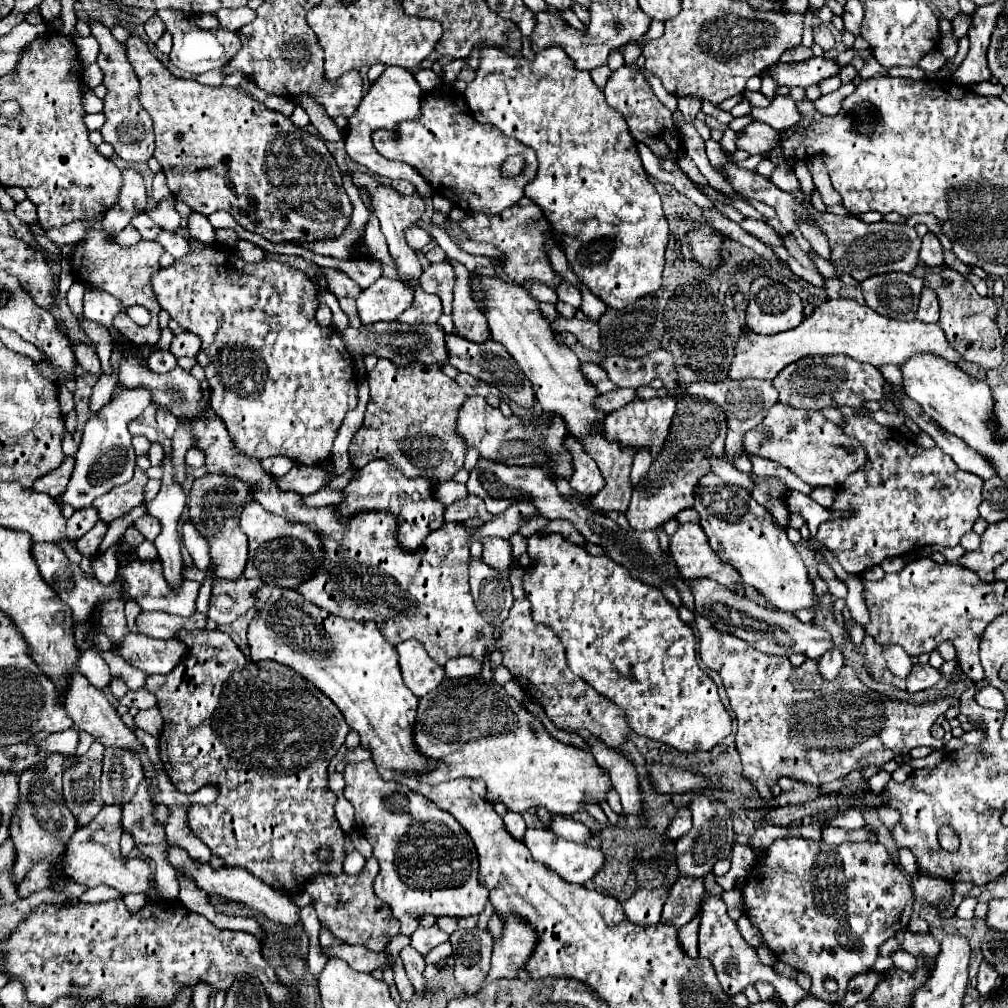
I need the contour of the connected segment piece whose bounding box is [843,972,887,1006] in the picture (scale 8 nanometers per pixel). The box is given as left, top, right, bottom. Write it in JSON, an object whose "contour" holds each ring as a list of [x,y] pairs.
{"contour":[[[867,972],[867,974],[855,976],[855,980],[851,980],[851,984],[847,986],[847,996],[845,996],[843,1006],[853,1006],[859,1000],[867,1000],[873,994],[875,986],[883,980],[883,976],[887,974],[885,972]]]}

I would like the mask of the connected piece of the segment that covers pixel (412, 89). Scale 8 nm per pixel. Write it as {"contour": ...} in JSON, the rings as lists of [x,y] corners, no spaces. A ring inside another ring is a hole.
{"contour":[[[387,68],[379,80],[375,84],[369,86],[369,92],[363,96],[355,116],[349,118],[349,126],[345,130],[345,148],[347,148],[347,154],[361,166],[365,166],[367,170],[371,170],[373,174],[377,176],[383,176],[383,178],[407,178],[409,182],[415,184],[417,192],[425,196],[425,200],[431,200],[433,196],[433,190],[431,186],[423,180],[423,176],[411,168],[409,164],[405,162],[391,162],[391,160],[383,160],[383,156],[379,156],[373,148],[373,142],[371,142],[371,134],[379,128],[387,128],[387,130],[393,130],[397,124],[405,122],[405,120],[417,120],[421,116],[421,100],[423,100],[425,92],[419,88],[415,76],[411,72],[403,72],[401,68]]]}

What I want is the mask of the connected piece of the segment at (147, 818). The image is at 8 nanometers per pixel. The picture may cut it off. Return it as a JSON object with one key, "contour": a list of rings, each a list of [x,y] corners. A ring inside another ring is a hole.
{"contour":[[[141,782],[139,794],[131,802],[123,804],[121,828],[129,832],[135,844],[165,844],[167,836],[161,822],[153,820],[153,802],[147,792],[147,782]]]}

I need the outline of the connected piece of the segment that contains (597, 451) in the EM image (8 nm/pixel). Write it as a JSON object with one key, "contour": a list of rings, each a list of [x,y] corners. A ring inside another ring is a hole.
{"contour":[[[595,432],[591,434],[591,440],[587,440],[587,452],[591,452],[595,462],[599,464],[599,470],[603,472],[603,478],[607,480],[605,488],[591,498],[591,504],[607,512],[625,512],[631,498],[631,452],[623,452],[619,444],[611,444],[609,440],[595,436]]]}

